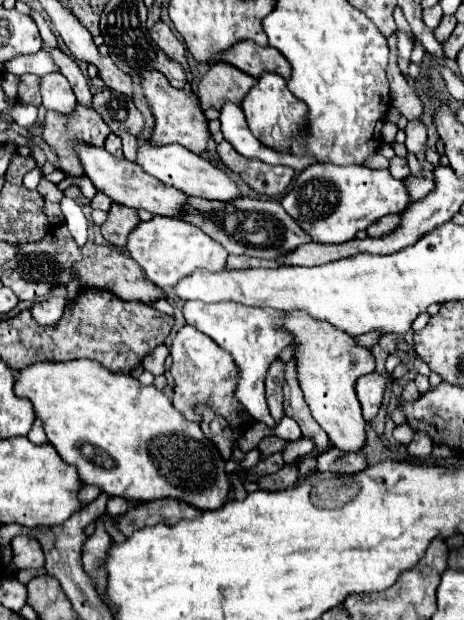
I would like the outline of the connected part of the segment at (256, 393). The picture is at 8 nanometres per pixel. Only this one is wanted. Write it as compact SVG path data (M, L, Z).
M186 302L184 304L184 318L190 326L200 330L202 334L210 336L220 348L232 354L238 372L240 382L236 388L236 398L240 404L258 420L264 422L268 428L276 426L276 420L270 416L264 396L264 378L268 366L278 358L280 350L284 350L290 344L290 338L286 332L280 330L280 324L284 320L282 310L274 308L252 308L236 302L216 302L216 304L202 304L202 302Z

